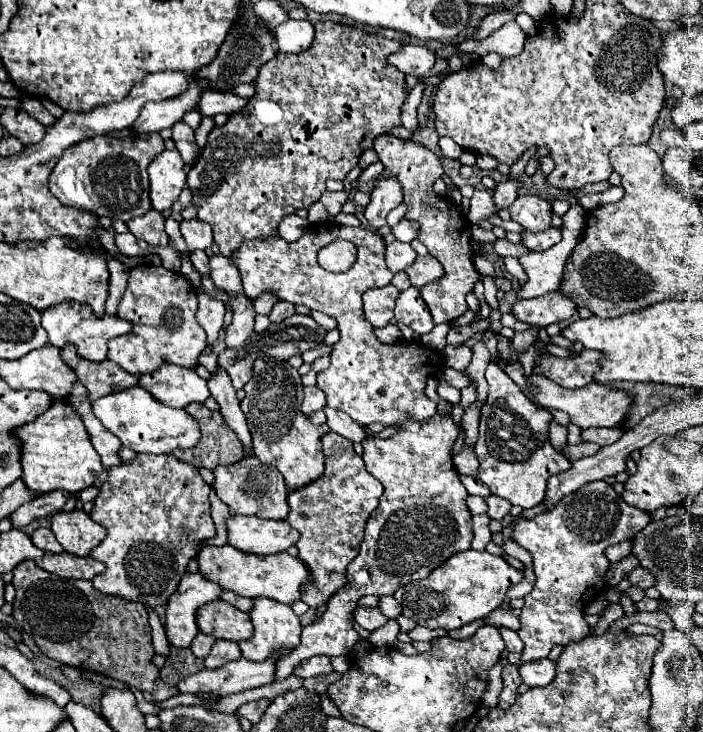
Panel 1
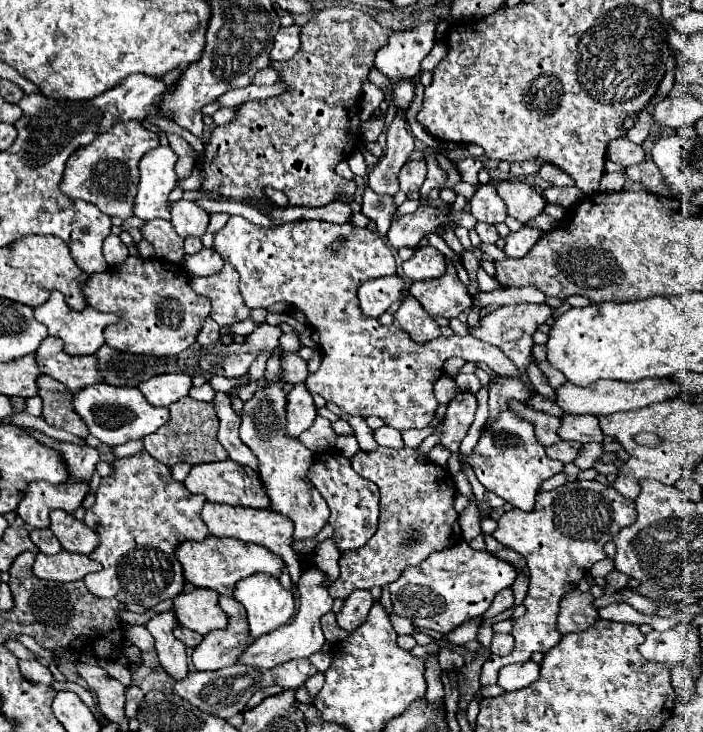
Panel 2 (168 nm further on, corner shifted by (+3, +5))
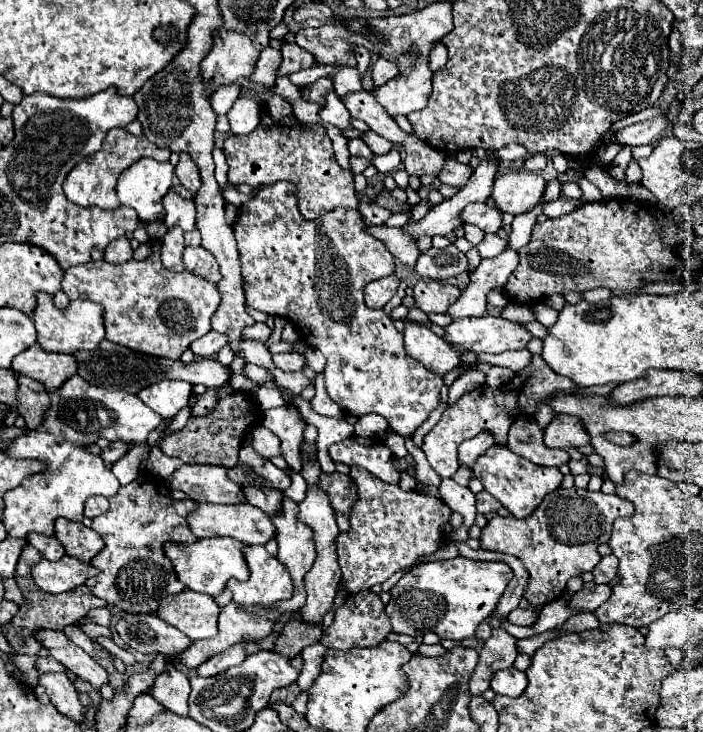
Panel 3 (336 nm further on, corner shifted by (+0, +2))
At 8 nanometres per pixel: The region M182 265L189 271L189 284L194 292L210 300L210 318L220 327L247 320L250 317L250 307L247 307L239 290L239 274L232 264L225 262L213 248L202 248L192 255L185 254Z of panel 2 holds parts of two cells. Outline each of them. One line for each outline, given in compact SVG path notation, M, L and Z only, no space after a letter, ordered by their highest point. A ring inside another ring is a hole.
M202 248L192 255L185 254L182 265L190 275L210 276L222 271L225 260L213 248Z
M225 262L222 271L210 276L190 275L189 284L194 292L210 300L210 318L220 327L247 320L247 307L239 290L239 274L232 264Z

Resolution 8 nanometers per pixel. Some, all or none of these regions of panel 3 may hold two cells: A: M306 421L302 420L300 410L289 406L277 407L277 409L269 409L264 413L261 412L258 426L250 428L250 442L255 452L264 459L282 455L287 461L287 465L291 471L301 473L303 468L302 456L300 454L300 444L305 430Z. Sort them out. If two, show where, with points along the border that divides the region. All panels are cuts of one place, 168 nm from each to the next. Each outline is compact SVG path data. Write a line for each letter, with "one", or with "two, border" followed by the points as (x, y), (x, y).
A: two, border (258, 426), (264, 425), (279, 439), (281, 454)

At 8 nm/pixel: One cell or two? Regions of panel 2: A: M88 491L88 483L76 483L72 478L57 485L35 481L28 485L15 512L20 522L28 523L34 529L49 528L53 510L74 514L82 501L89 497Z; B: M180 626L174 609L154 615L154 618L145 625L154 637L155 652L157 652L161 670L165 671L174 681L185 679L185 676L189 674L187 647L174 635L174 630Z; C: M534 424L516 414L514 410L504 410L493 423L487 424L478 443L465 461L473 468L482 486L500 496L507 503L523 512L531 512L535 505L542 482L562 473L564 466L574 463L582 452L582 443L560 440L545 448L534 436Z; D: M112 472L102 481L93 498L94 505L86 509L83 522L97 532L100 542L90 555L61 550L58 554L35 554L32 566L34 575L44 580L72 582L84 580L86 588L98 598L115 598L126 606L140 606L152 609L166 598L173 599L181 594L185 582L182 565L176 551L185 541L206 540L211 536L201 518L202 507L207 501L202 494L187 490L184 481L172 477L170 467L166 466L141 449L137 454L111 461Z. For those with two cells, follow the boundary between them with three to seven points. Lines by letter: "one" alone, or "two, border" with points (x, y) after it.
A: one
B: one
C: two, border (545, 448), (545, 453), (550, 458), (558, 459), (564, 465)
D: two, border (88, 556), (99, 563), (100, 569), (88, 573), (83, 579)

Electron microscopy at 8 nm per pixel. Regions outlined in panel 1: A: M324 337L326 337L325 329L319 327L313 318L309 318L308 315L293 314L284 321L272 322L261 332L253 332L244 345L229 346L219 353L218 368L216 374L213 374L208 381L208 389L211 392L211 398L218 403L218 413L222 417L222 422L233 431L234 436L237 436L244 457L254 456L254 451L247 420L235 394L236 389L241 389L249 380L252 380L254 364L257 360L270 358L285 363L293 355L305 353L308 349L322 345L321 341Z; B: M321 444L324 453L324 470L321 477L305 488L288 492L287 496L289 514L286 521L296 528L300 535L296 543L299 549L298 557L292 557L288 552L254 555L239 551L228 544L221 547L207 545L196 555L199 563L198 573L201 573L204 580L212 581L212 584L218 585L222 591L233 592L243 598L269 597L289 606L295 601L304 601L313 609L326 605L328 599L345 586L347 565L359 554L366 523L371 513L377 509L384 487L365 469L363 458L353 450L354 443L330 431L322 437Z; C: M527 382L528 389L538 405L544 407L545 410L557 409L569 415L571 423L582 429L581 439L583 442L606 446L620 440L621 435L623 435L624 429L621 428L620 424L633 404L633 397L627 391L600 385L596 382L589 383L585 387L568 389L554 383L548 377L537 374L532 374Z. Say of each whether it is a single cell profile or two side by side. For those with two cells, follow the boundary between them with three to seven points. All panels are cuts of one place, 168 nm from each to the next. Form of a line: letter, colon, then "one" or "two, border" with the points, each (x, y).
A: two, border (218, 368), (225, 373), (235, 389)
B: two, border (297, 558), (305, 565), (309, 573), (309, 581), (300, 588), (300, 600)
C: two, border (619, 426), (590, 426), (582, 429)

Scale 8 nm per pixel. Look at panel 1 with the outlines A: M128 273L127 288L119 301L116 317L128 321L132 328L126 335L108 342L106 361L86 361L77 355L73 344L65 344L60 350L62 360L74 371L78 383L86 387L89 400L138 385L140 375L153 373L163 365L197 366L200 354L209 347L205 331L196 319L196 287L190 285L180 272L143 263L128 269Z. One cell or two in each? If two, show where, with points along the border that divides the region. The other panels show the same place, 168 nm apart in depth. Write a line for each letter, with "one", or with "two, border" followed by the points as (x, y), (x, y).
A: two, border (107, 358), (113, 360), (124, 370), (138, 376)

